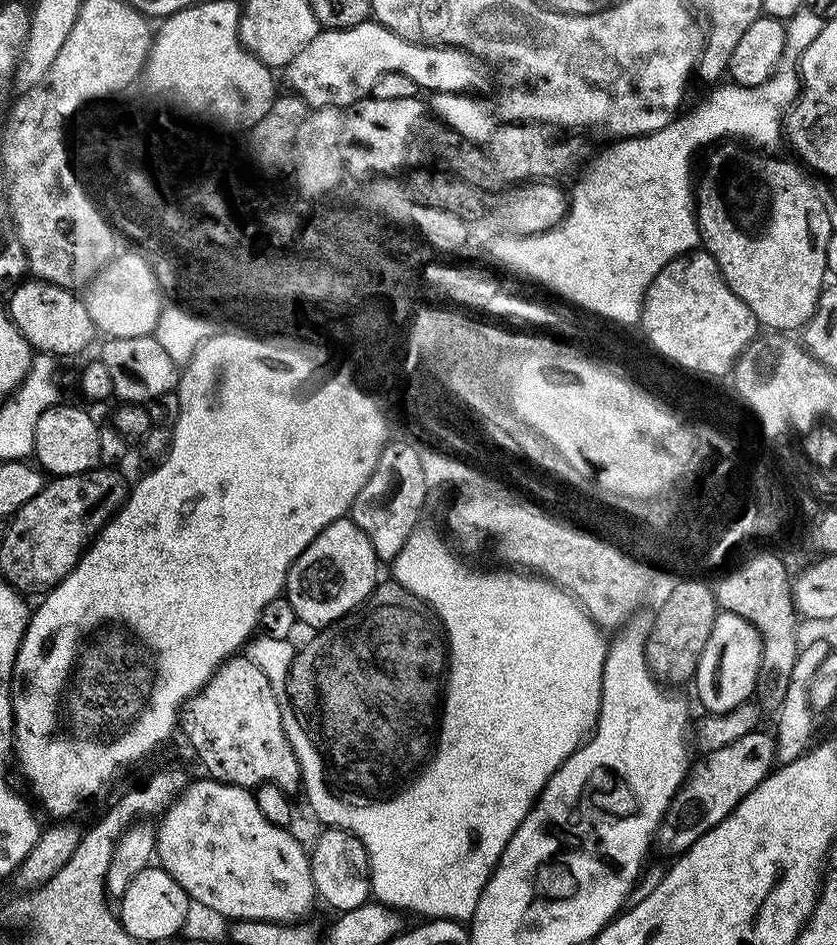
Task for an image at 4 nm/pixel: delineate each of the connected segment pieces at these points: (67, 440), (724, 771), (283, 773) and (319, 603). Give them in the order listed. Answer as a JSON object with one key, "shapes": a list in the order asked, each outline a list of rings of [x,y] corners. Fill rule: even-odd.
{"shapes":[[[[65,402],[56,403],[38,418],[34,429],[32,451],[34,460],[37,460],[35,463],[53,477],[89,472],[101,463],[100,430],[101,425],[96,424],[95,418],[86,409],[75,408]]],[[[763,730],[746,734],[728,746],[722,746],[713,752],[705,752],[700,761],[691,765],[675,798],[670,802],[664,814],[658,833],[658,844],[668,852],[683,854],[702,834],[709,832],[718,822],[722,822],[759,784],[773,771],[772,759],[778,753],[778,745],[771,735]]],[[[245,654],[229,656],[213,676],[204,683],[196,695],[189,698],[178,713],[178,724],[184,728],[184,736],[192,743],[200,764],[211,779],[223,784],[242,786],[255,790],[262,784],[273,784],[289,794],[301,791],[300,770],[297,758],[293,754],[286,731],[283,730],[280,712],[281,703],[272,691],[266,674],[262,672]]],[[[341,518],[330,522],[326,530],[298,554],[296,561],[288,568],[286,581],[286,595],[290,606],[294,606],[294,614],[301,625],[309,624],[312,630],[325,628],[327,624],[333,624],[338,618],[342,618],[348,612],[354,612],[367,601],[368,597],[376,591],[376,567],[378,561],[374,554],[374,546],[370,546],[370,538],[358,530],[358,526],[351,518]]]]}

